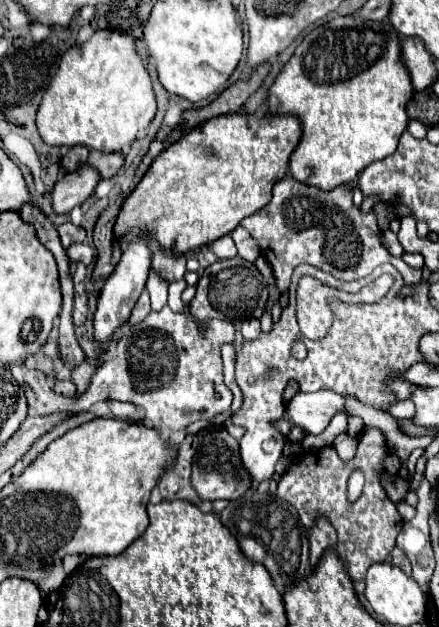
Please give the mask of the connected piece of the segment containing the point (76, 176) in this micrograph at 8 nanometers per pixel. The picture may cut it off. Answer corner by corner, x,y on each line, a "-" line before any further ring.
82,165
76,173
66,173
52,189
52,211
56,215
70,213
92,195
98,181
100,175
90,165

